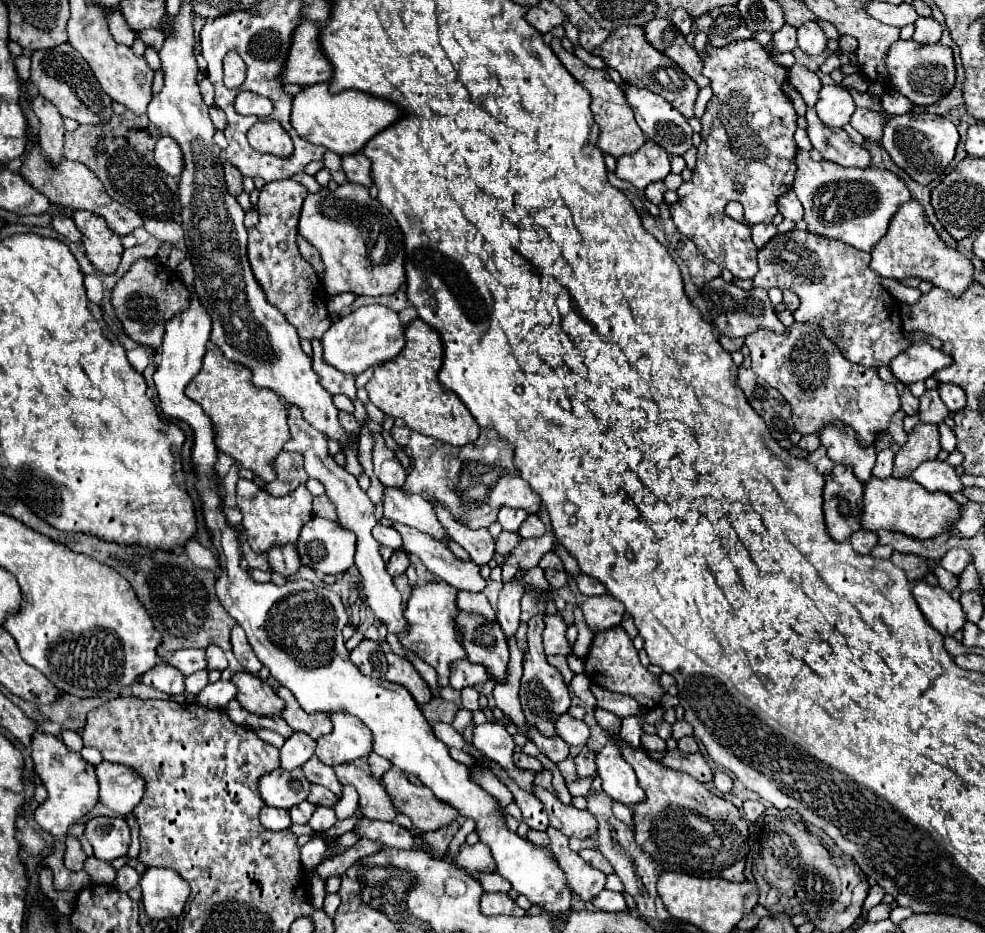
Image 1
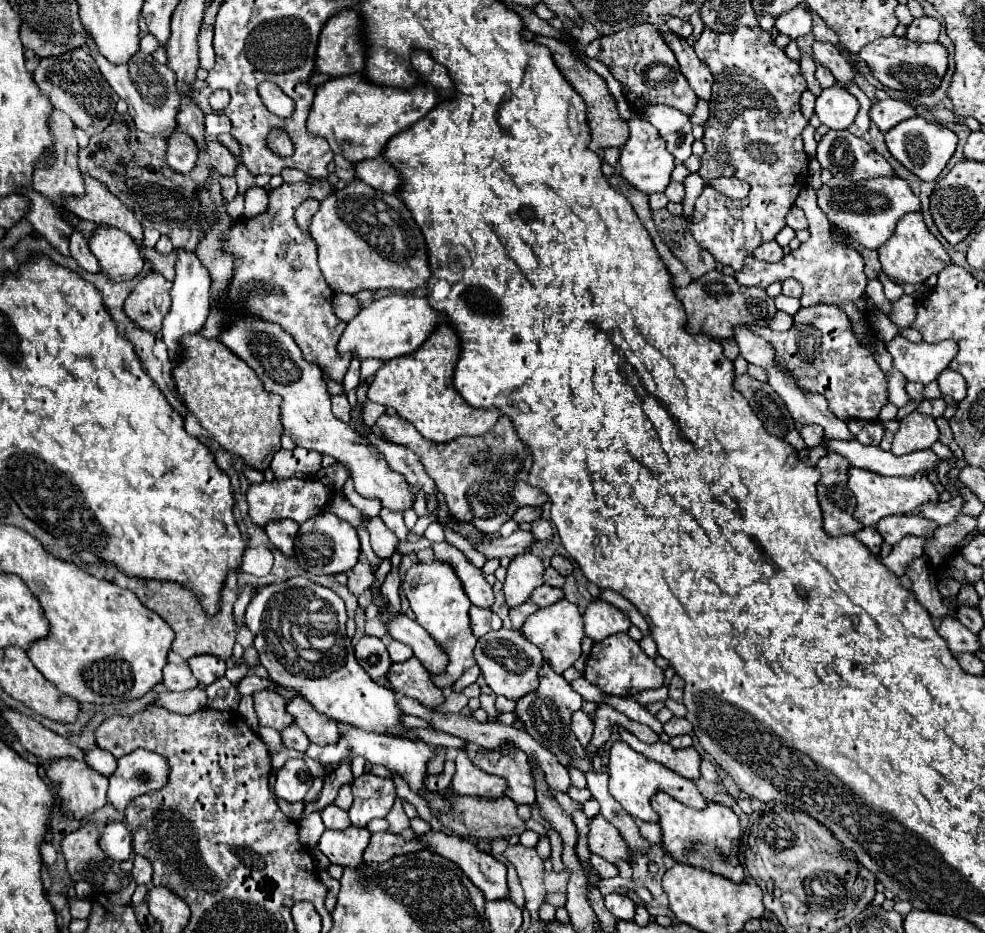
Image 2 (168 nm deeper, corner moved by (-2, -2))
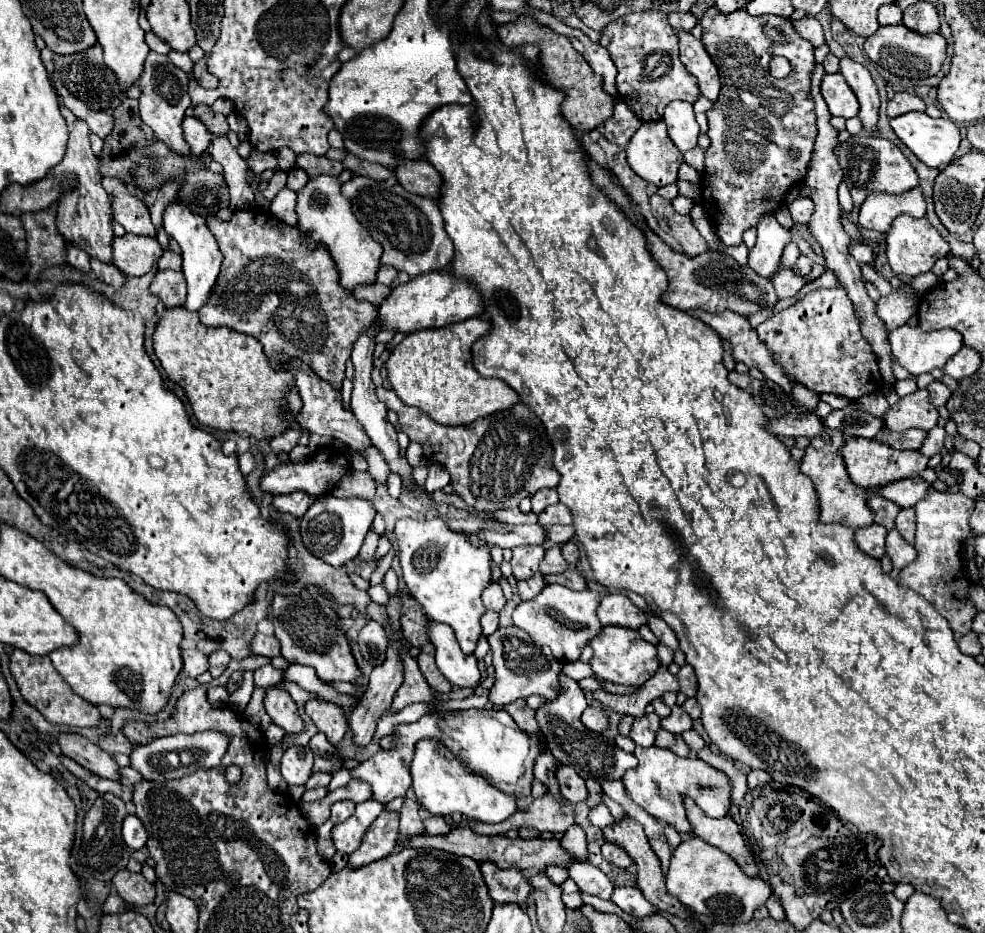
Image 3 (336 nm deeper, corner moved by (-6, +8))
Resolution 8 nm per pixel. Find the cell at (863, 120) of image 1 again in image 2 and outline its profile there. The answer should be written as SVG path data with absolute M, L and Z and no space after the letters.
M885 99L885 101L873 103L873 107L869 111L869 117L877 123L877 127L883 133L887 133L897 123L901 123L905 119L911 119L915 115L917 115L917 111L909 103L897 101L897 99Z

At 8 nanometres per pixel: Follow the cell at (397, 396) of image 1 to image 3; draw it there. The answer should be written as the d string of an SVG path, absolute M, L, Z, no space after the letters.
M477 315L435 331L407 335L391 351L391 357L385 363L387 379L393 391L403 403L417 407L441 425L469 425L479 417L511 409L519 403L517 393L501 379L481 377L471 363L471 345L489 329L489 321L483 315Z

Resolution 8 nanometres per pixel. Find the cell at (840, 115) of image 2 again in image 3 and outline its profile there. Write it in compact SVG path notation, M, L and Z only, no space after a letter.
M841 73L825 75L823 83L821 83L821 93L823 93L823 99L825 99L831 115L849 119L859 113L859 101L855 99L855 93L845 83Z

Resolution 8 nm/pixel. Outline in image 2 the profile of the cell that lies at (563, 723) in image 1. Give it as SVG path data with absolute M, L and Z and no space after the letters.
M579 709L573 713L573 723L571 723L571 729L575 733L575 737L581 741L581 745L589 745L591 741L591 735L593 735L593 721Z

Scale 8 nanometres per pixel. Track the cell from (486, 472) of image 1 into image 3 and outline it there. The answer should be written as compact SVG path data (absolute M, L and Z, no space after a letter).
M379 387L377 397L387 409L393 409L399 415L403 433L423 447L425 459L447 467L455 495L479 511L517 507L521 499L533 497L539 489L557 487L559 483L559 473L551 465L551 441L541 421L523 403L469 425L445 427L433 423L415 407L407 407L391 389Z

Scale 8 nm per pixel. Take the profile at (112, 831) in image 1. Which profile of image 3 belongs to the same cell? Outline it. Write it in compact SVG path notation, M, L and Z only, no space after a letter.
M127 815L123 819L123 827L121 827L121 833L123 833L123 841L127 843L129 849L141 849L147 841L147 831L143 829L141 821L135 817L135 815Z

